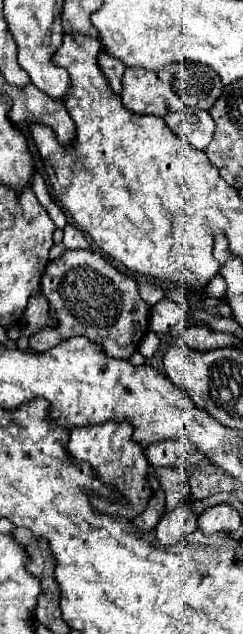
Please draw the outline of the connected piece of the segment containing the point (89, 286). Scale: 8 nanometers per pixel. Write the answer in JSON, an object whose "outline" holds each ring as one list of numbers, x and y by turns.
{"outline":[[66,250,60,258,52,260,42,276,42,290,50,302,54,326,30,338,30,348,36,352,46,352,70,336,86,336,98,342,108,356,130,358,148,330,150,306,140,298,136,280,92,250]]}

